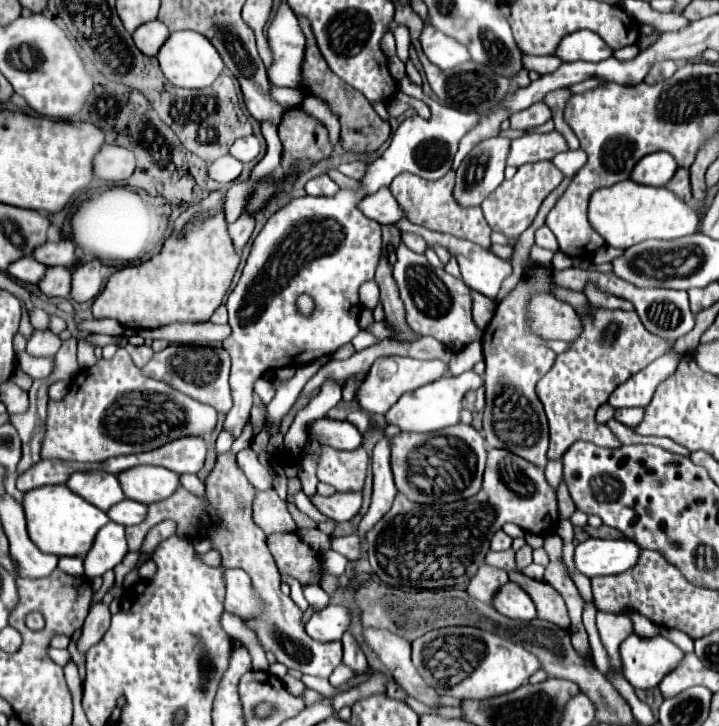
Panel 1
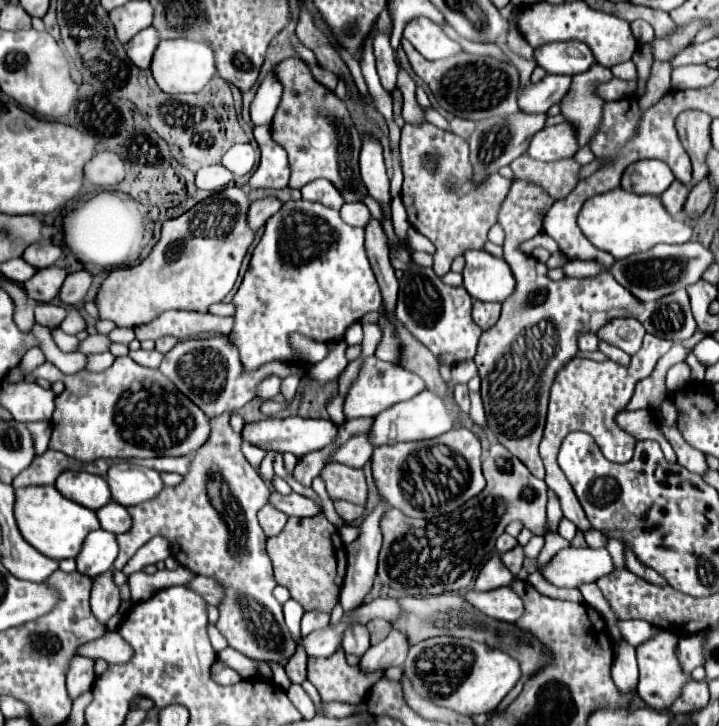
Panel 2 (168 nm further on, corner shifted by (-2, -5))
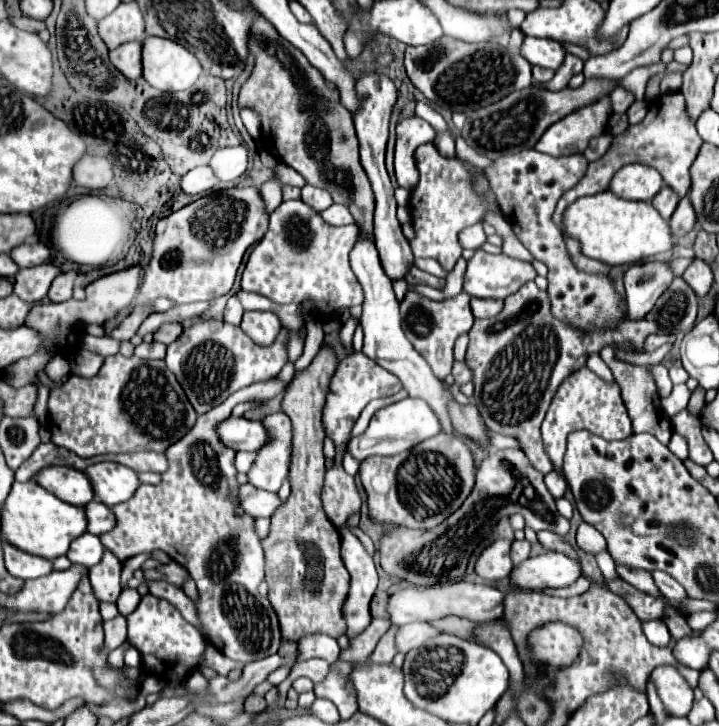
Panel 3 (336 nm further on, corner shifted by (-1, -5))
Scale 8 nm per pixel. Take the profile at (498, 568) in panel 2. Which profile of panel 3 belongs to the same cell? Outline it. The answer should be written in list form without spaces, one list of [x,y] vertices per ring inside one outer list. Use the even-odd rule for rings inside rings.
[[[494,540],[476,560],[476,574],[484,580],[502,580],[512,572],[510,562],[510,542]]]

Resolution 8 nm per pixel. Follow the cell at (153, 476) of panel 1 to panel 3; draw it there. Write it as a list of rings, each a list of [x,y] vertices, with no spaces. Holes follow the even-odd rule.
[[[100,462],[92,464],[84,470],[92,482],[96,498],[106,506],[116,506],[120,502],[128,502],[140,486],[140,478],[132,468],[116,464],[116,462]]]

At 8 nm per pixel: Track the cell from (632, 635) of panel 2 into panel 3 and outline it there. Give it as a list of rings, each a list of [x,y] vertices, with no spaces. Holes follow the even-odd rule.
[[[652,620],[652,622],[644,622],[642,624],[642,630],[644,630],[644,636],[654,642],[654,646],[664,646],[666,642],[670,642],[670,634],[668,634],[668,628],[662,620]]]

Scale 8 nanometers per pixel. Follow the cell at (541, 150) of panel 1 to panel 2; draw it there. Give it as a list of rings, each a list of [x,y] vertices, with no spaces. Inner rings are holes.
[[[563,122],[555,126],[543,128],[539,134],[533,136],[527,154],[531,158],[549,162],[549,160],[561,160],[561,158],[571,158],[579,150],[577,144],[577,128],[573,124]]]

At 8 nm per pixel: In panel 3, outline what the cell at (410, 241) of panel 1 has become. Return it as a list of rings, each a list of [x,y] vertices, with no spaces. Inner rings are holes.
[[[416,258],[416,260],[414,260],[414,266],[420,268],[420,270],[424,270],[424,272],[430,272],[430,274],[434,274],[434,276],[438,276],[438,278],[446,278],[446,270],[444,270],[436,260]]]

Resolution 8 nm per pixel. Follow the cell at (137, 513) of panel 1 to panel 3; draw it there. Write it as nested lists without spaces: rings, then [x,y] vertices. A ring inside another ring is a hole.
[[[92,500],[86,506],[86,518],[88,518],[88,532],[92,532],[96,536],[106,534],[108,530],[112,530],[112,526],[116,526],[116,518],[114,518],[112,510],[96,500]]]

